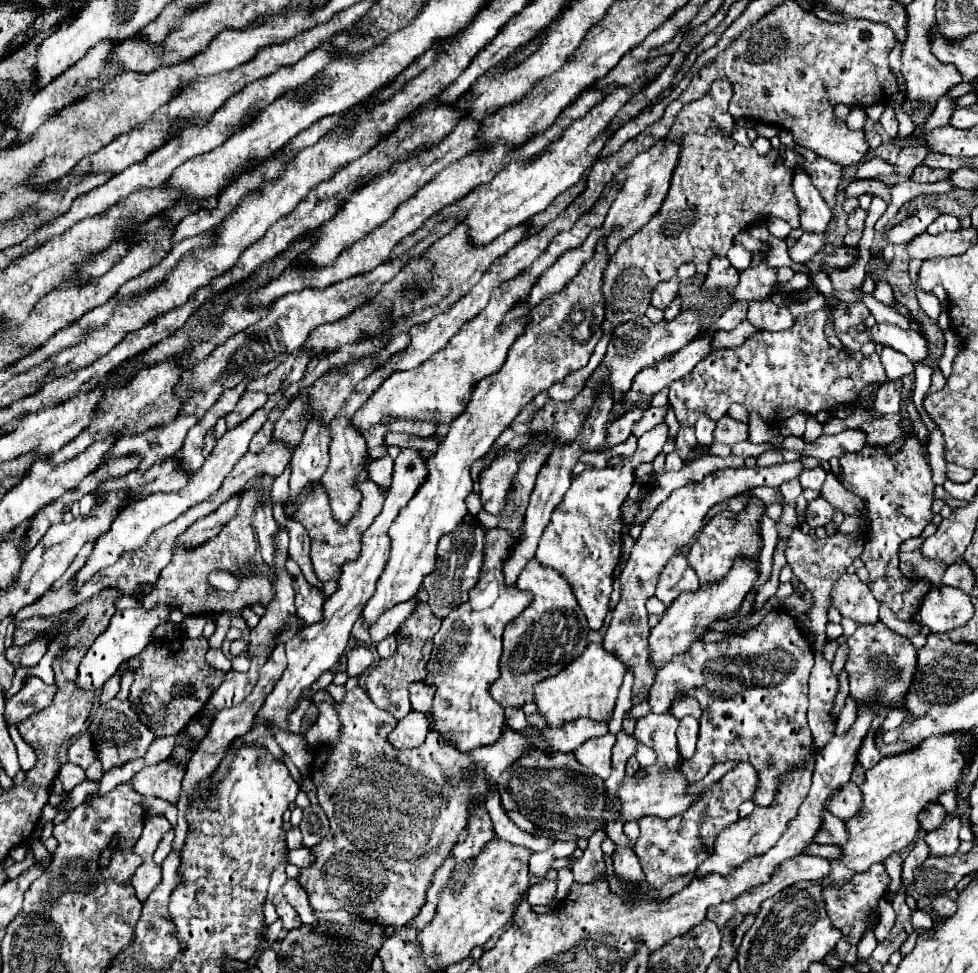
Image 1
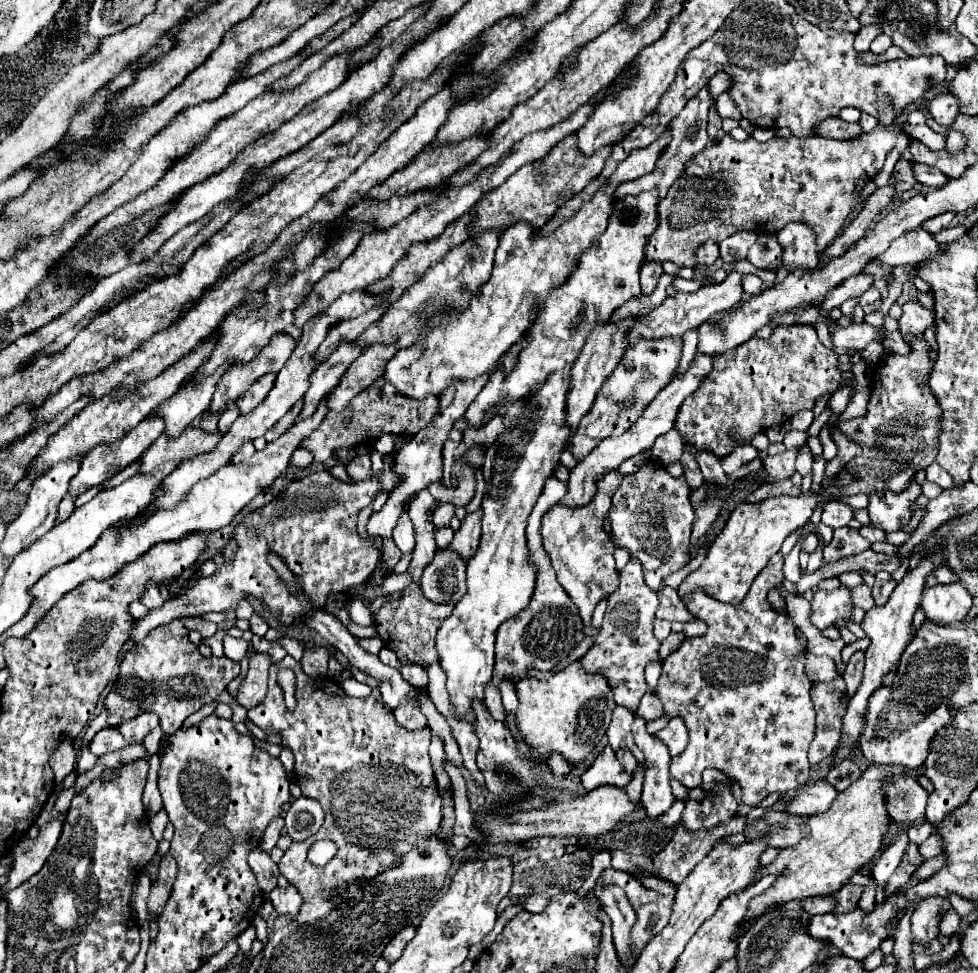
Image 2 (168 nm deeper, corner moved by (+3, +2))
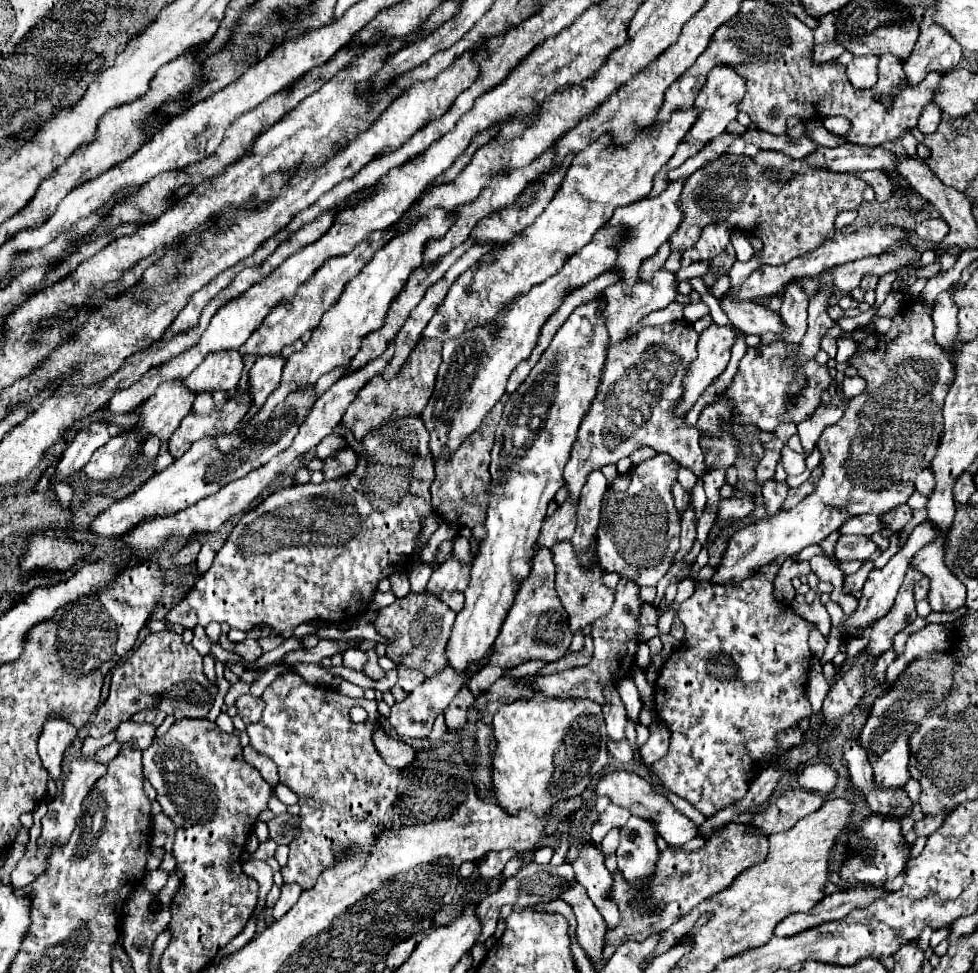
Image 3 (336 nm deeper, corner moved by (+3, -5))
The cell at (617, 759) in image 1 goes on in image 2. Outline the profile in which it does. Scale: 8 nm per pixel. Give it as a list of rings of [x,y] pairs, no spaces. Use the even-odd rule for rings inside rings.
[[[617,706],[613,710],[613,718],[611,718],[611,724],[609,724],[609,730],[607,730],[607,738],[609,738],[609,744],[611,744],[613,750],[619,750],[623,746],[629,748],[638,764],[646,770],[644,754],[633,744],[631,724],[633,724],[633,712]]]

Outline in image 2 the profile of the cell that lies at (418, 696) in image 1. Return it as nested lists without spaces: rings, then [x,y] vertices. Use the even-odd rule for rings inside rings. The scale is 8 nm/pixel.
[[[405,664],[401,666],[401,676],[405,682],[409,682],[411,686],[425,686],[427,684],[427,672],[425,668],[421,668],[421,664]]]

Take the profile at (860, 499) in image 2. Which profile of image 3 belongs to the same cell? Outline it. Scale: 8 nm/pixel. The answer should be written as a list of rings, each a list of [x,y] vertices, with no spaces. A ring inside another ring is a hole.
[[[902,504],[881,515],[883,525],[896,532],[901,530],[912,519],[912,509]]]

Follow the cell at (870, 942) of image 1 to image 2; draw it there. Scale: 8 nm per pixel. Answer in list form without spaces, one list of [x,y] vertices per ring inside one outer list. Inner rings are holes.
[[[869,874],[869,878],[871,878],[871,884],[867,884],[867,886],[863,888],[863,896],[861,896],[861,900],[859,900],[859,908],[863,908],[863,910],[873,908],[873,904],[875,904],[875,890],[877,890],[877,882],[873,880],[873,876],[871,876],[871,874]]]

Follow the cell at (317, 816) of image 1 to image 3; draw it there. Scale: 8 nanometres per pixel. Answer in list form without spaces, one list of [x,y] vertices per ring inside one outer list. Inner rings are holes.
[[[289,813],[277,815],[273,821],[267,823],[269,837],[275,839],[279,845],[289,845],[297,837],[297,831],[301,831],[299,821],[301,821],[299,815],[289,815]]]

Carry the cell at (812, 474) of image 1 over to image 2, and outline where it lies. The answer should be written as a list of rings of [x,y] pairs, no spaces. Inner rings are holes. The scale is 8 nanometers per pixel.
[[[805,444],[803,448],[801,448],[803,452],[799,452],[799,456],[797,456],[797,462],[795,462],[795,468],[797,468],[797,472],[799,474],[809,474],[811,472],[811,462],[813,462],[813,456],[811,456],[811,450],[809,450],[809,446]]]

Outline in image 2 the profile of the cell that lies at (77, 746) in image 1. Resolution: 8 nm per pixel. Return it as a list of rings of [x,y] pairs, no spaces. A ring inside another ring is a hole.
[[[103,728],[101,732],[95,734],[95,738],[91,740],[89,744],[89,750],[95,754],[95,756],[103,756],[107,752],[113,752],[113,750],[121,750],[125,748],[127,742],[125,738],[121,736],[119,728]]]

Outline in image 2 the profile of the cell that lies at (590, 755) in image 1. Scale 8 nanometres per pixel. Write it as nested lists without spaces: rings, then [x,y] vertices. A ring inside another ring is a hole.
[[[609,746],[603,750],[603,754],[597,756],[593,766],[581,776],[581,784],[585,786],[587,792],[607,784],[625,788],[631,780],[633,780],[633,774],[625,772],[625,768],[619,764],[619,760],[615,758],[615,752]]]

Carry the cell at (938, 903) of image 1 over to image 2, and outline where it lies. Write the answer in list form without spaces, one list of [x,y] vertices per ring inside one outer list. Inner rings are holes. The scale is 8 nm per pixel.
[[[925,900],[917,912],[911,914],[911,934],[913,934],[913,944],[929,944],[933,938],[937,938],[939,932],[939,922],[943,914],[949,910],[947,900]]]

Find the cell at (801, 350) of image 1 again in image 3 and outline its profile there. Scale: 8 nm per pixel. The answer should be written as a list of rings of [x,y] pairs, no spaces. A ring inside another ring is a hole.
[[[783,339],[771,343],[771,345],[763,345],[759,343],[757,347],[749,347],[747,353],[743,355],[743,359],[739,361],[739,369],[737,369],[737,375],[735,379],[731,381],[731,385],[719,393],[715,397],[713,403],[709,403],[701,415],[699,415],[699,421],[697,421],[697,429],[703,431],[703,437],[701,437],[701,449],[703,449],[703,455],[705,455],[705,465],[707,469],[727,469],[731,465],[737,463],[737,459],[741,457],[741,441],[735,433],[727,433],[723,431],[723,425],[727,421],[735,421],[735,417],[741,417],[741,425],[751,431],[751,429],[759,429],[759,431],[775,431],[777,425],[781,423],[801,423],[805,419],[809,419],[813,415],[813,411],[817,409],[817,405],[821,403],[821,395],[827,391],[831,383],[831,375],[829,375],[829,367],[827,365],[819,365],[815,359],[809,359],[809,361],[803,361],[799,363],[797,361],[797,355],[789,355],[787,353],[787,345],[783,343]],[[803,373],[805,377],[805,385],[799,389],[797,395],[789,395],[789,385],[795,381],[795,377]]]

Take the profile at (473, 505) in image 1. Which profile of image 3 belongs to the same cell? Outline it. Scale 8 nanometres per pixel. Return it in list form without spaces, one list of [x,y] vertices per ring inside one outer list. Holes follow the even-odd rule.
[[[455,535],[453,539],[453,555],[461,561],[461,563],[469,563],[473,557],[471,557],[471,549],[469,549],[469,539],[461,537],[461,535]]]

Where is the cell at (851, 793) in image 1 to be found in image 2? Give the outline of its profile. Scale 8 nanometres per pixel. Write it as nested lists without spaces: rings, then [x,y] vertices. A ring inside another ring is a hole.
[[[817,780],[809,786],[803,786],[797,790],[791,800],[785,804],[785,812],[791,816],[811,816],[825,812],[833,798],[837,796],[837,790],[827,780]]]

